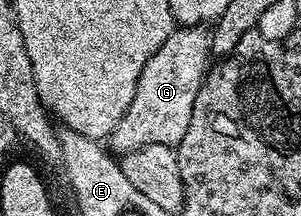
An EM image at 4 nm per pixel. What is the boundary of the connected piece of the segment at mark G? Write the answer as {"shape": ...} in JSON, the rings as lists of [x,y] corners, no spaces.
{"shape":[[[202,27],[174,28],[167,40],[163,40],[159,52],[155,52],[155,56],[143,64],[135,96],[119,124],[108,136],[110,151],[124,156],[151,144],[176,147],[187,132],[195,98],[210,65],[209,58],[211,59],[211,38]]]}

